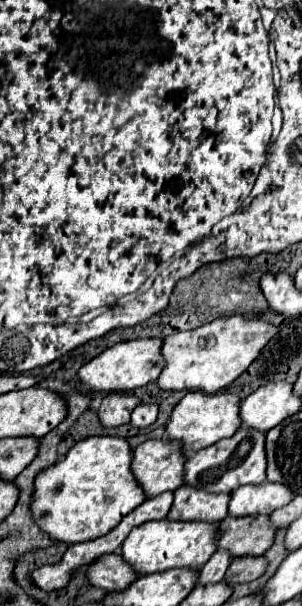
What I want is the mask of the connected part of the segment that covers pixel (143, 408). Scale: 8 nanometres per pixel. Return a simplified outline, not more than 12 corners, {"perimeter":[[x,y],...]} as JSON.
{"perimeter":[[140,403],[132,411],[134,427],[148,427],[158,417],[156,403]]}

